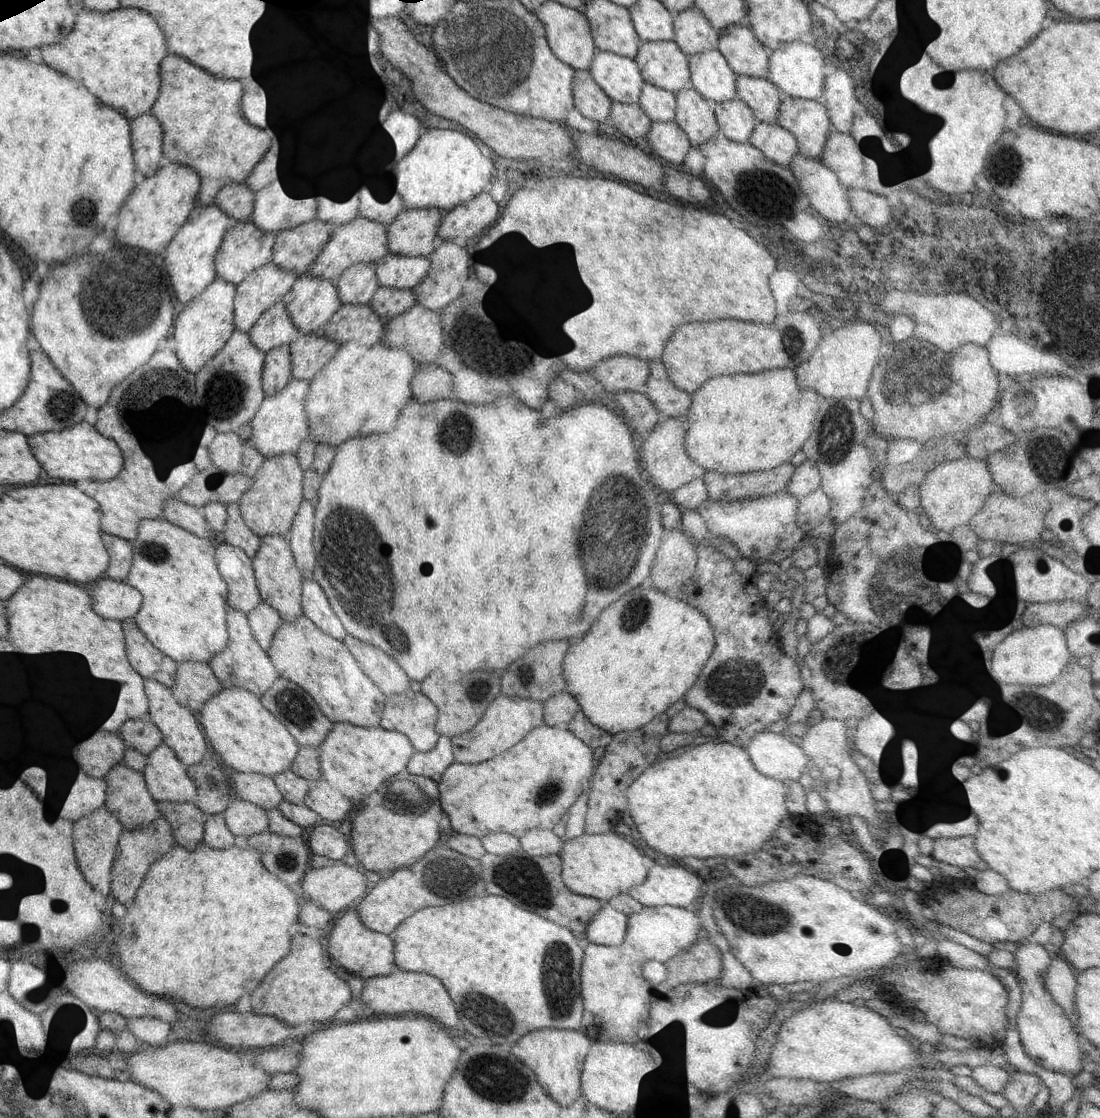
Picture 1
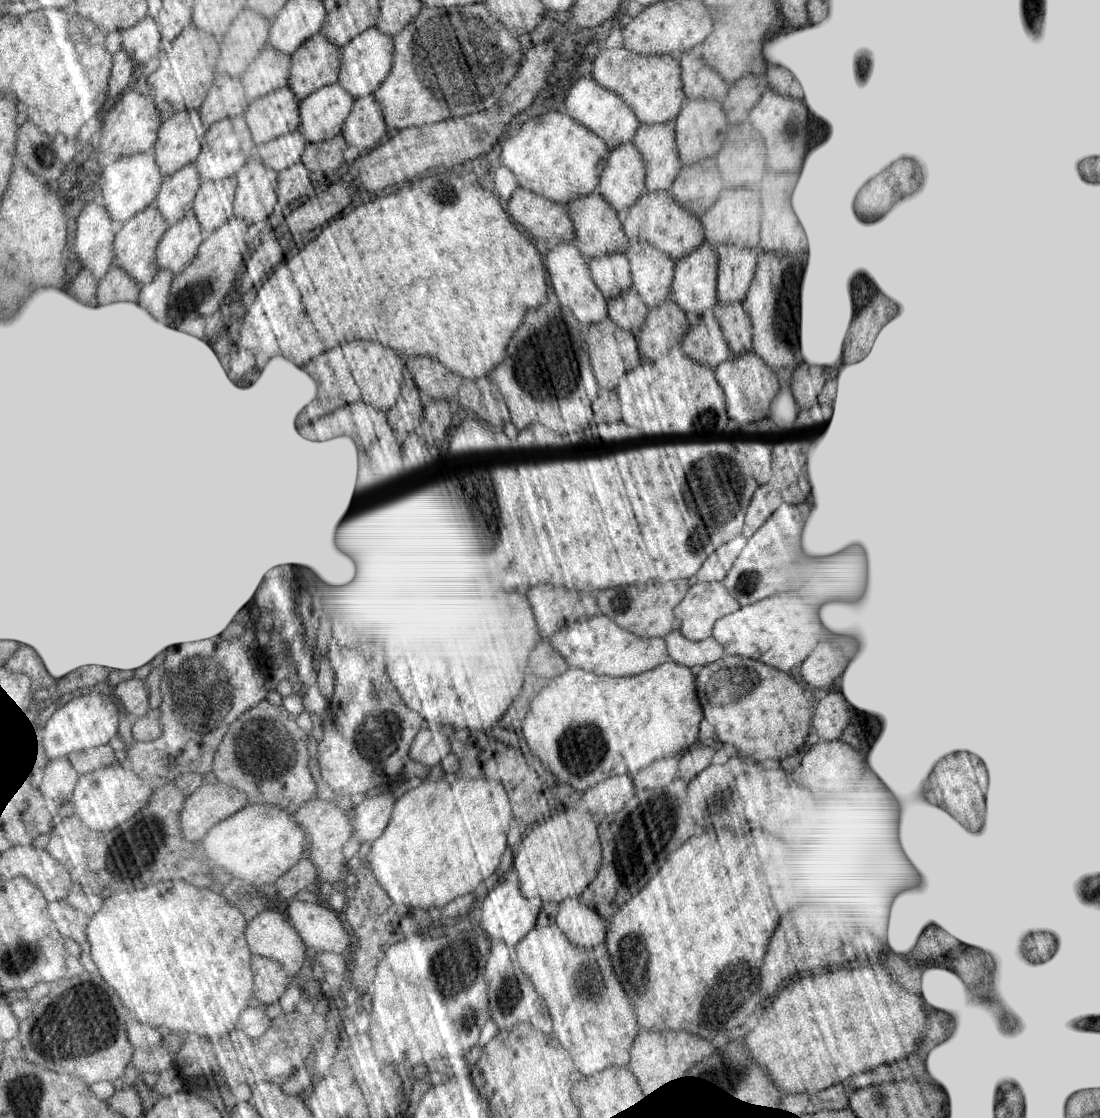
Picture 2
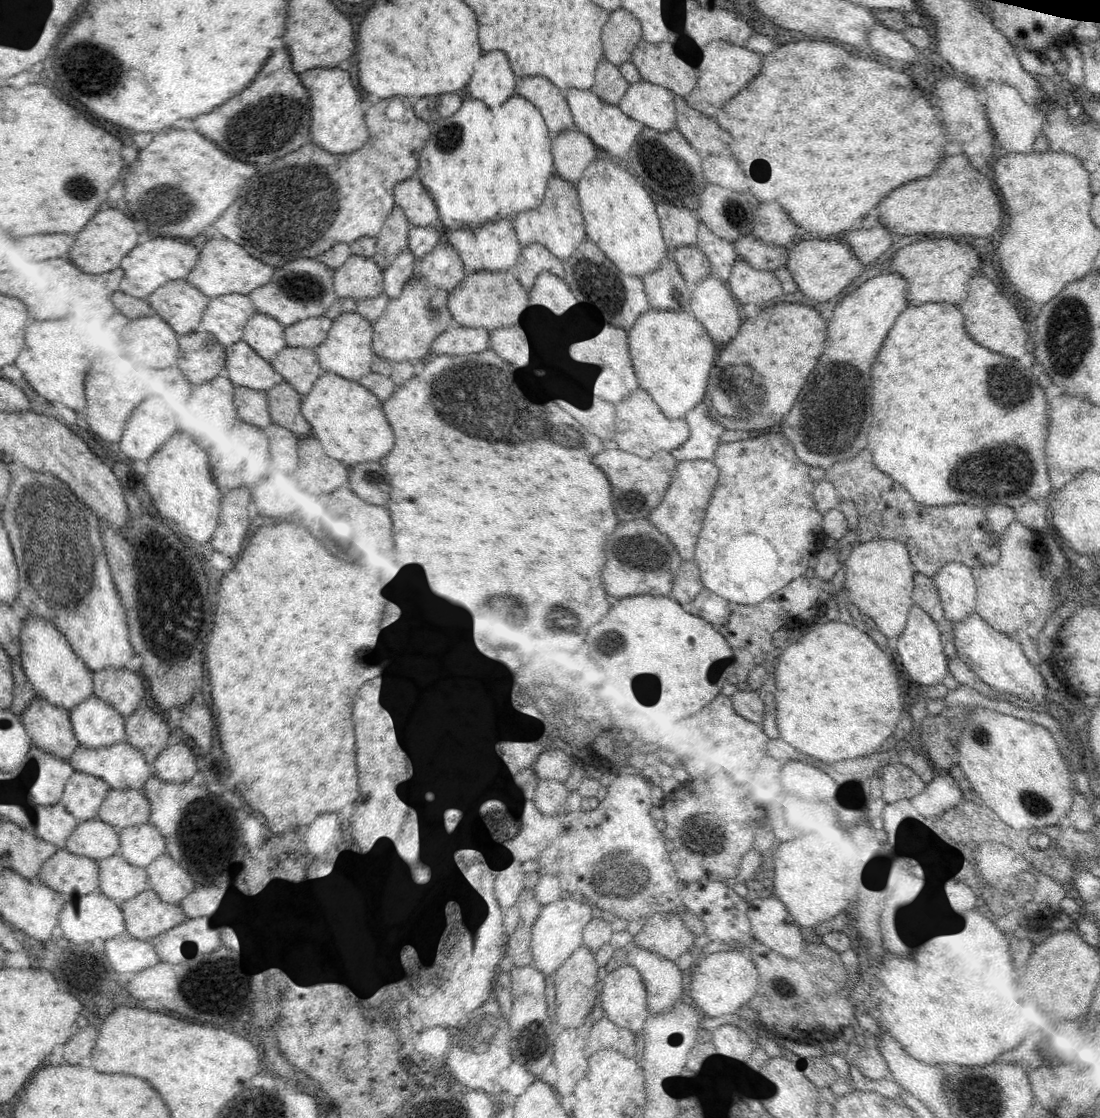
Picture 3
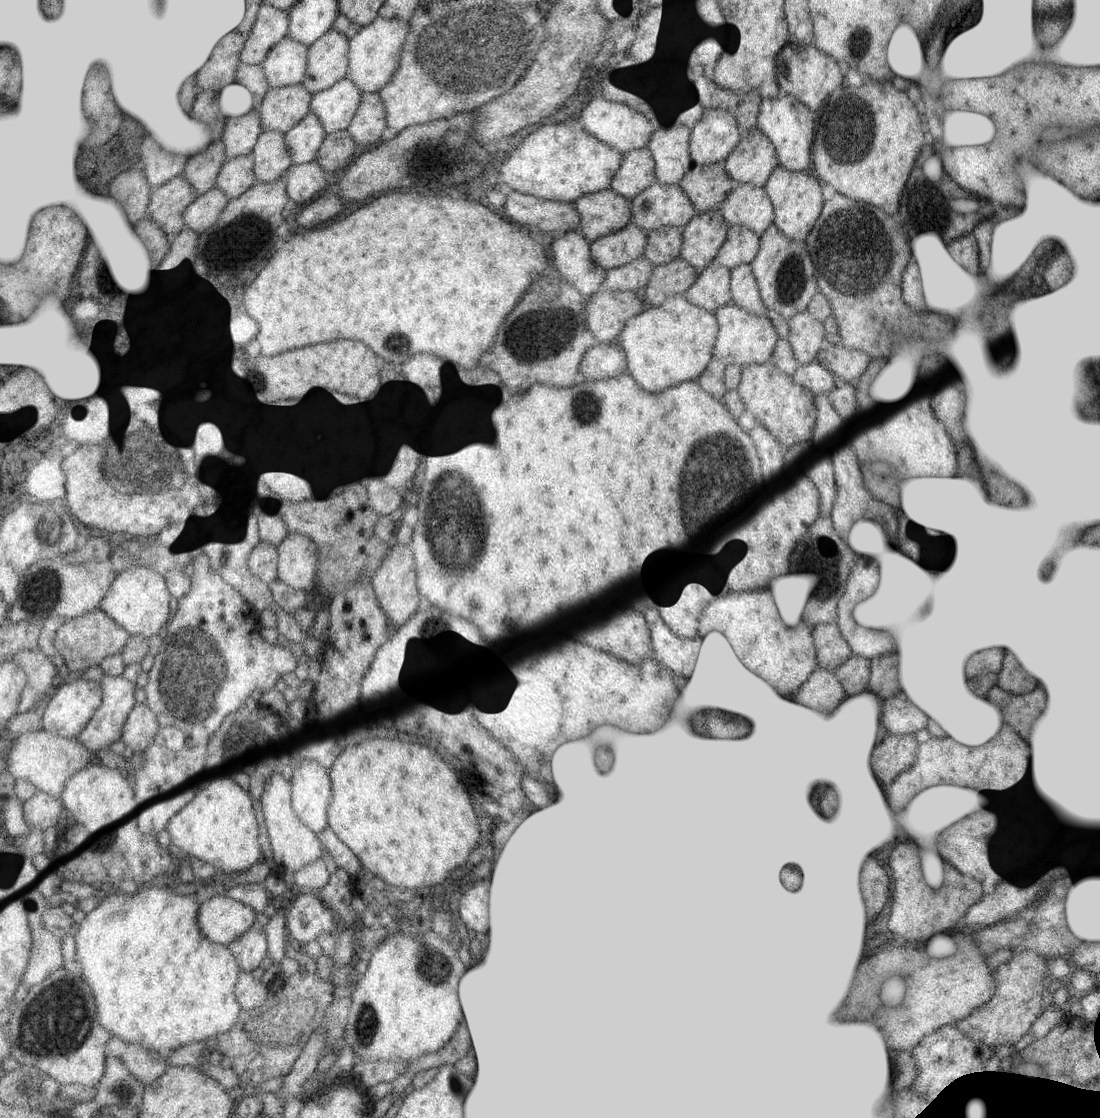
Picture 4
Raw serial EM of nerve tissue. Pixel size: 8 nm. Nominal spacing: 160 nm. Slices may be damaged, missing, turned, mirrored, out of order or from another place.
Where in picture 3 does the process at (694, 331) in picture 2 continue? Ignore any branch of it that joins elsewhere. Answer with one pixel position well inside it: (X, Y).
(299, 367)

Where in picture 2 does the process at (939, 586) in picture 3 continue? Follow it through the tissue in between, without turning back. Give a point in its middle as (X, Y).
(587, 931)

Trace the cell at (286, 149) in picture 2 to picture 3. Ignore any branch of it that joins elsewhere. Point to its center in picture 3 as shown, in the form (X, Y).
(124, 768)

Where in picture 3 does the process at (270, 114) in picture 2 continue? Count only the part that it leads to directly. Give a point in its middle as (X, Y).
(84, 795)

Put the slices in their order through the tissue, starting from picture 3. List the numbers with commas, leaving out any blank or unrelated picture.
3, 4, 1, 2

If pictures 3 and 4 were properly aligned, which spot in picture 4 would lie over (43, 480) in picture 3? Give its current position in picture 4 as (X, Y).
(542, 27)

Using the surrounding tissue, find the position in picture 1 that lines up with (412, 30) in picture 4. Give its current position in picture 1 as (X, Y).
(518, 15)

